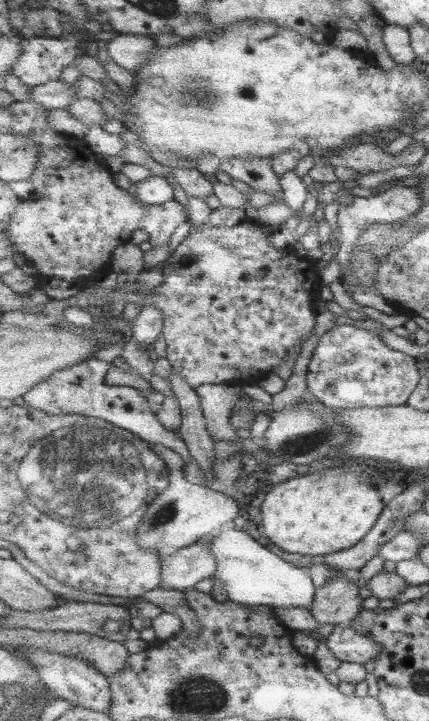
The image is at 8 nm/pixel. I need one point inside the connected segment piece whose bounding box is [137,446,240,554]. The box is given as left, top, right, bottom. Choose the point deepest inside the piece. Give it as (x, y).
(185, 514)

